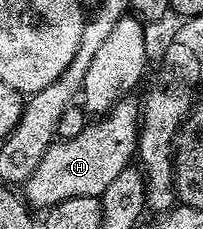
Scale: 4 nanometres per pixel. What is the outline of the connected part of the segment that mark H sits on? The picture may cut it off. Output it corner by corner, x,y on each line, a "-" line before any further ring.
134,97
121,99
104,117
87,122
83,131
76,133
71,139
58,139
50,144
50,148
40,157
40,165
28,177
24,184
24,199
31,208
49,209
60,201
68,201
68,197
100,197
106,188
122,170
131,166
138,149
138,133
140,130
140,103

